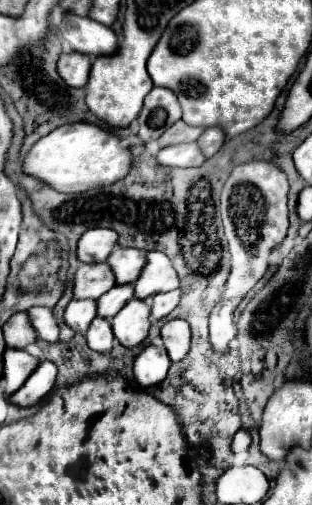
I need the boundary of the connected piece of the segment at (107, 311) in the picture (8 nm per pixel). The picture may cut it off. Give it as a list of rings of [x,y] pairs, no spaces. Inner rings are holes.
[[[133,284],[113,286],[97,300],[97,316],[113,318],[133,298]]]

